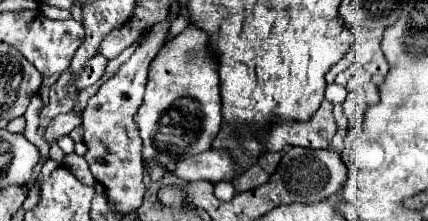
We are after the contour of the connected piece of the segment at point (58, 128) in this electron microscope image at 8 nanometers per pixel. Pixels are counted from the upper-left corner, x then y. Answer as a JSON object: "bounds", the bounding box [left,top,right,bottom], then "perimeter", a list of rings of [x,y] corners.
{"bounds":[44,113,82,143],"perimeter":[[[64,113],[64,115],[56,115],[48,127],[46,127],[46,133],[44,133],[44,141],[46,143],[54,143],[58,141],[60,137],[68,135],[74,127],[80,127],[82,125],[82,117],[80,113]]]}

